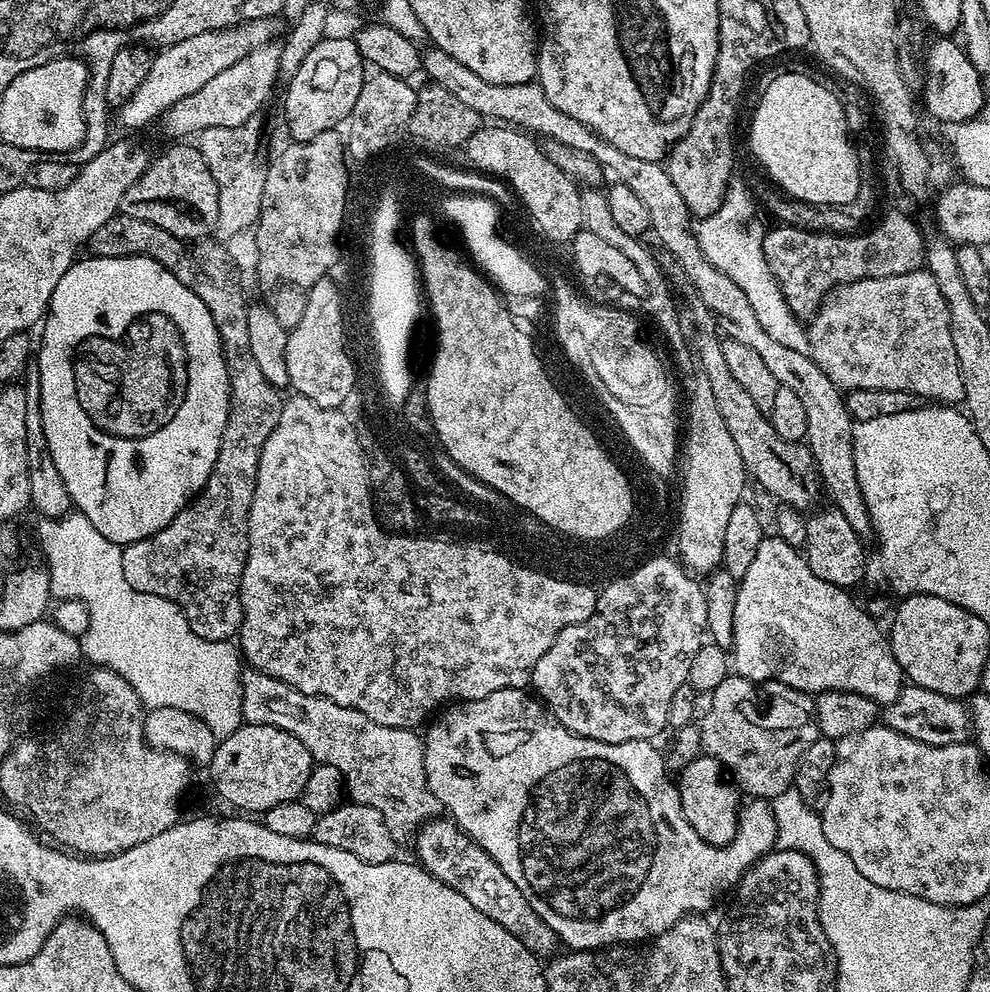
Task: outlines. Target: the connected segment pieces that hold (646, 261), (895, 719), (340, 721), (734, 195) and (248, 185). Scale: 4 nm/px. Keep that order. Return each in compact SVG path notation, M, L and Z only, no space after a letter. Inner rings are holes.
M588 186L581 191L582 210L584 211L584 228L589 232L598 234L598 238L602 238L605 242L610 242L610 246L618 246L618 250L622 250L622 254L626 254L626 258L630 258L630 262L634 262L634 266L638 269L638 274L642 274L642 282L646 282L647 296L643 297L642 304L648 307L648 312L652 315L652 320L658 327L664 331L666 339L672 343L672 348L676 352L689 351L690 344L684 341L684 328L680 325L680 316L676 313L676 304L672 301L672 296L668 293L670 281L660 268L659 259L650 249L644 245L643 239L624 233L618 230L618 226L614 226L614 218L610 218L610 206L608 205L608 197L603 191L597 190L595 187Z
M914 683L905 686L894 702L883 705L882 724L898 734L906 734L906 738L926 742L930 746L963 744L972 730L970 710L963 699L934 694L934 690L926 690Z
M248 670L240 677L242 690L242 706L240 715L243 723L258 726L274 726L278 730L286 730L286 734L294 734L306 750L310 750L313 761L317 764L329 764L342 770L346 792L357 804L374 806L382 818L386 818L386 826L398 838L415 833L416 829L426 821L439 817L442 805L430 790L424 765L424 741L411 728L395 728L394 726L378 726L378 722L370 722L366 714L353 708L338 706L338 702L327 700L325 696L311 696L305 692L294 690L286 682L274 678L265 672Z
M733 183L728 189L728 195L724 197L722 207L695 225L698 246L702 246L702 254L710 258L712 265L722 270L722 274L729 276L738 284L742 294L746 294L754 314L758 314L758 322L762 322L762 330L766 330L770 338L782 342L782 346L790 350L798 350L798 354L809 354L808 329L801 317L795 316L786 304L786 298L770 266L766 266L762 248L766 224L760 221L760 214L761 209L749 189L743 183Z
M257 114L238 126L214 126L198 133L200 153L202 158L206 158L206 166L210 166L210 174L214 174L214 182L218 185L216 232L224 242L234 239L247 228L248 231L255 229L260 219L262 190L266 182L262 160L260 164L260 135L264 132L262 117Z

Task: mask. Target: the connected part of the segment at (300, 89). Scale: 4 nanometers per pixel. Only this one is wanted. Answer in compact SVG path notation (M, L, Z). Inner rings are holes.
M332 36L322 39L306 59L298 66L298 74L287 81L288 93L284 96L284 120L288 123L288 132L293 141L309 140L322 130L336 128L347 121L350 110L354 110L354 101L366 79L366 65L358 50L355 39L344 36Z

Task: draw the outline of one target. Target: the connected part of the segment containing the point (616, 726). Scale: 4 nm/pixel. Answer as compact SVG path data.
M660 554L656 557L655 563L648 564L648 567L642 568L636 572L635 576L628 577L628 580L620 581L619 584L609 582L599 589L597 598L597 608L586 622L578 622L574 626L566 626L558 638L554 638L554 646L538 658L538 662L532 671L530 681L535 695L539 697L545 708L551 712L554 719L566 730L570 730L579 736L585 736L598 742L607 744L621 744L622 742L634 742L635 740L652 740L660 731L668 728L668 715L670 714L670 702L674 699L674 693L678 691L678 686L688 682L690 674L690 662L694 659L694 654L698 654L700 645L706 636L706 598L701 581L693 573L689 572L679 559L668 557L666 554Z

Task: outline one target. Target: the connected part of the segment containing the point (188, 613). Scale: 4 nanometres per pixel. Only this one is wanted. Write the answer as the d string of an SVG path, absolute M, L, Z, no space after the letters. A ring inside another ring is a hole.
M117 214L90 234L86 248L92 256L102 258L149 256L174 274L186 290L194 290L206 310L210 310L210 318L214 318L228 375L228 417L214 470L210 470L210 478L199 496L161 532L123 545L122 574L126 574L126 582L130 582L134 590L158 594L158 598L174 602L198 638L232 640L239 633L244 617L240 583L248 557L248 519L250 502L254 502L258 462L262 458L262 446L266 446L266 438L270 438L270 430L278 426L282 392L266 382L250 350L246 322L249 301L244 300L236 264L223 243L212 243L180 240L170 234L170 230L162 230L162 226Z

